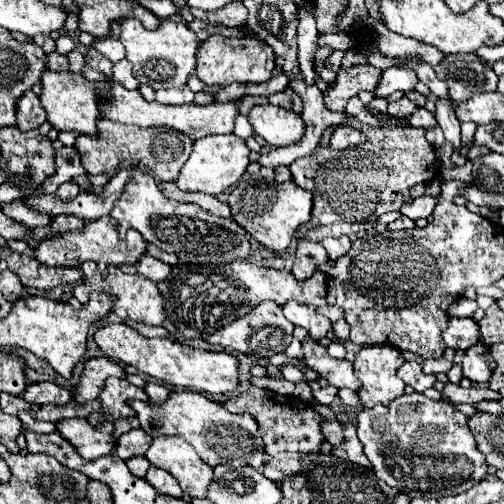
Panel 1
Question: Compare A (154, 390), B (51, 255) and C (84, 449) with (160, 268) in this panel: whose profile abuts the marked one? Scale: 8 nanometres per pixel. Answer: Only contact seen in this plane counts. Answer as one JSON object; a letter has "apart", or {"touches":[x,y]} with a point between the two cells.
{"A":"apart","B":{"touches":[134,263]},"C":"apart"}

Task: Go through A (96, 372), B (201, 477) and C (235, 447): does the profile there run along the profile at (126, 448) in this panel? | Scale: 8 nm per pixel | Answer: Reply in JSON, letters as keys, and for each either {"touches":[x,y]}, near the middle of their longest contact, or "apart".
{"A":"apart","B":{"touches":[148,447]},"C":{"touches":[146,432]}}

